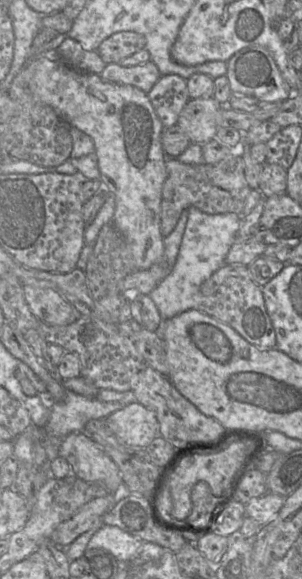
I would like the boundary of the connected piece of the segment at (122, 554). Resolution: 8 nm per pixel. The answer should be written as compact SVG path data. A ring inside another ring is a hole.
M102 525L91 537L87 548L101 548L110 552L119 563L129 563L145 542L117 526Z

